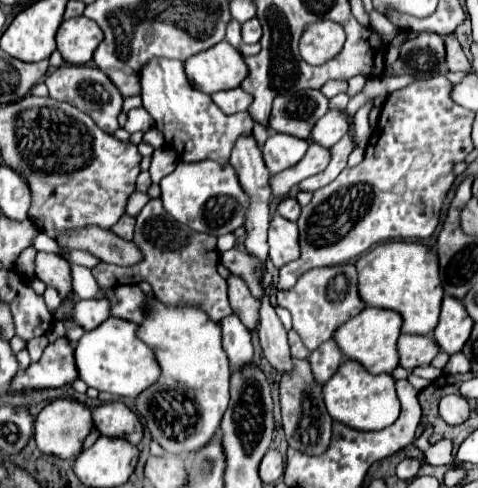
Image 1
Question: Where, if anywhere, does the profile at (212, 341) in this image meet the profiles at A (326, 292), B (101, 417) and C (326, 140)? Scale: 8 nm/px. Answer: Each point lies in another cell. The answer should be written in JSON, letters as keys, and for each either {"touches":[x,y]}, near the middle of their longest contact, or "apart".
{"A":"apart","B":{"touches":[138,417]},"C":"apart"}

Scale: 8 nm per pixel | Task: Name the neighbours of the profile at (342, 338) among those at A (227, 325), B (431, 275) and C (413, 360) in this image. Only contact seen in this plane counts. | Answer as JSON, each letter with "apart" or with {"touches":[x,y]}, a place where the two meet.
{"A":"apart","B":{"touches":[390,310]},"C":{"touches":[396,349]}}

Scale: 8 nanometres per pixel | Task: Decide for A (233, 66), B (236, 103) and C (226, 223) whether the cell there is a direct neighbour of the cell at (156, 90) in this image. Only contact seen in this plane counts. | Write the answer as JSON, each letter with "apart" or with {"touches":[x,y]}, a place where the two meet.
{"A":{"touches":[192,84]},"B":{"touches":[222,110]},"C":{"touches":[203,160]}}

